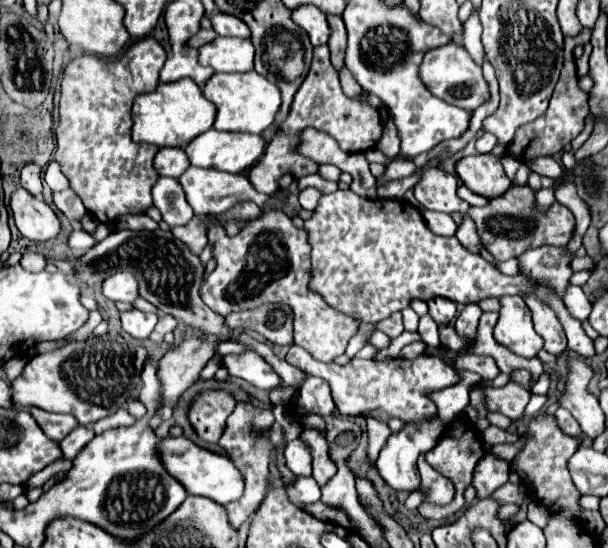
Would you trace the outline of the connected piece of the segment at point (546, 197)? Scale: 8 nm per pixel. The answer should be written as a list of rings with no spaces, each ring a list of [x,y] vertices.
[[[538,190],[534,208],[538,208],[538,212],[540,210],[548,210],[552,206],[552,202],[554,202],[554,192],[552,190]]]

